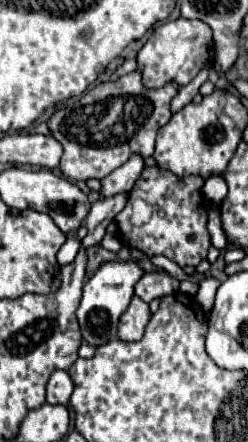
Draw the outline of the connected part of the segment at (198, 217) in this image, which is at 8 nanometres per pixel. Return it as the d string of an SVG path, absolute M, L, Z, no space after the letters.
M145 166L131 190L131 196L145 200L151 206L151 220L141 226L131 224L133 204L127 202L127 206L115 218L123 242L141 250L145 256L163 254L181 268L197 266L207 258L207 250L211 246L211 236L207 230L207 206L203 204L201 194L203 184L205 180L201 176L179 178L167 170L161 170L159 166Z

